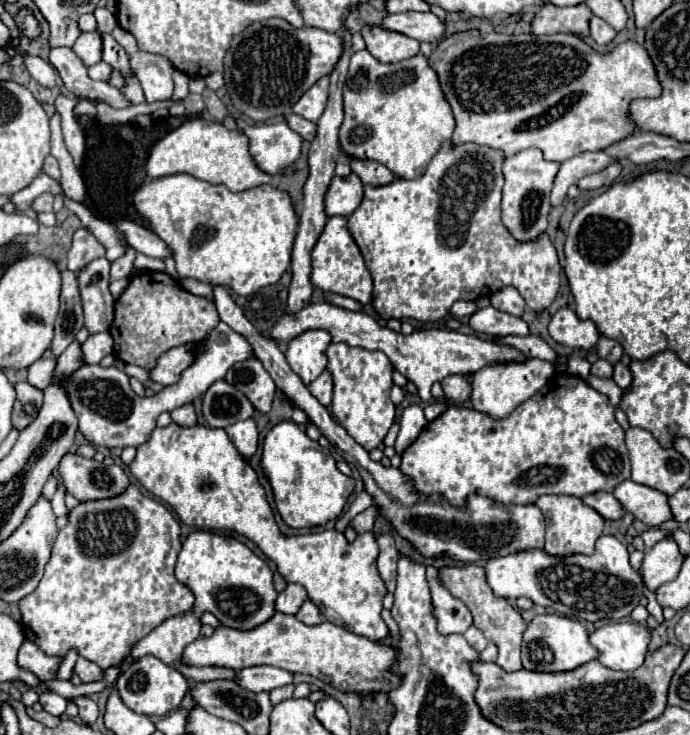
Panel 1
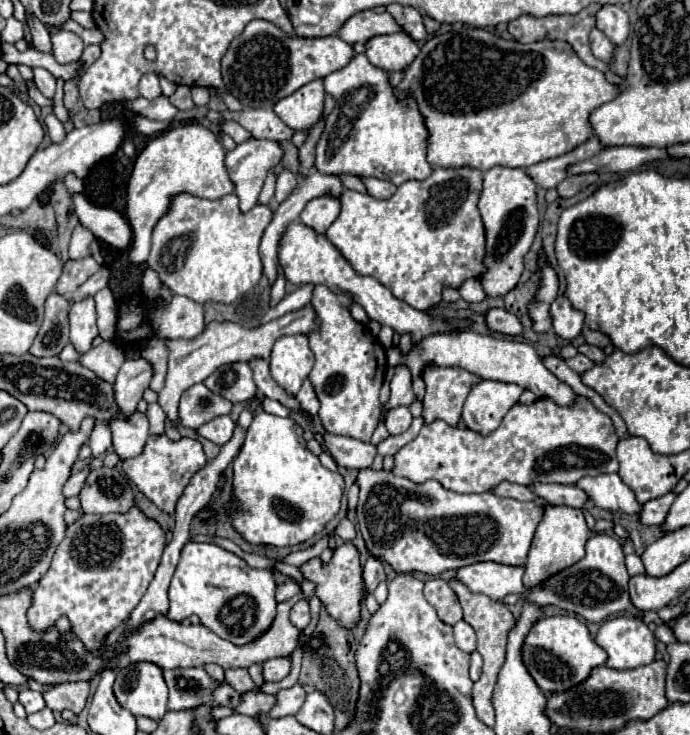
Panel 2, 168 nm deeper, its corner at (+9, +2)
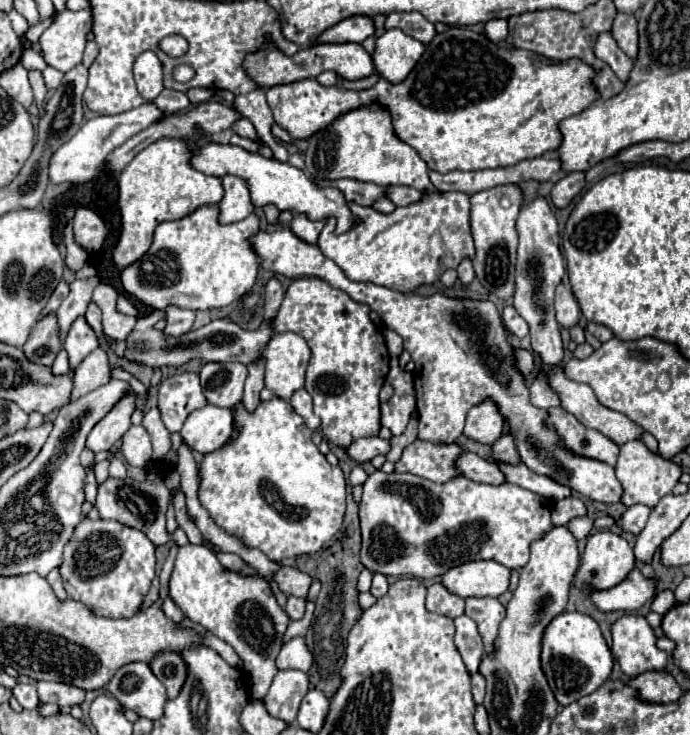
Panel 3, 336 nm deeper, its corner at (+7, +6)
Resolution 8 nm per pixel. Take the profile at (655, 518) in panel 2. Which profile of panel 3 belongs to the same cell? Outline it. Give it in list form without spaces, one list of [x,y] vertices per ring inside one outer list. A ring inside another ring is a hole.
[[[636,504],[636,506],[630,506],[618,520],[618,526],[622,532],[630,532],[634,536],[638,536],[642,532],[642,528],[646,526],[646,520],[650,516],[650,508],[642,506],[642,504]]]

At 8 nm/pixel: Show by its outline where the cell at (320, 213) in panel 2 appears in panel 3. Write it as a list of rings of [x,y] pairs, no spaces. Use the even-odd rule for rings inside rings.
[[[294,216],[292,218],[292,222],[290,222],[290,230],[300,238],[300,240],[304,240],[304,242],[308,242],[308,244],[316,244],[316,240],[318,240],[318,234],[320,234],[320,230],[324,228],[324,224],[326,224],[326,220],[318,220],[318,222],[312,222],[312,220],[308,220],[306,216]]]

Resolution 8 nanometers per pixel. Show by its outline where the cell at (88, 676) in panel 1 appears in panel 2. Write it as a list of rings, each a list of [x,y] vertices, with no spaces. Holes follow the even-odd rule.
[[[64,682],[52,688],[50,692],[44,694],[46,706],[62,712],[62,710],[72,710],[74,714],[80,714],[86,706],[90,694],[90,684],[88,682]]]

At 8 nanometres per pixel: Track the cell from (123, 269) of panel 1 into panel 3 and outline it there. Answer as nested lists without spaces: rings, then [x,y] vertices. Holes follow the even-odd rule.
[[[88,278],[88,280],[74,280],[70,284],[70,294],[62,300],[60,308],[56,310],[56,320],[58,320],[58,328],[60,328],[60,340],[64,342],[72,322],[78,316],[84,316],[90,300],[92,300],[92,292],[98,286],[98,278]]]

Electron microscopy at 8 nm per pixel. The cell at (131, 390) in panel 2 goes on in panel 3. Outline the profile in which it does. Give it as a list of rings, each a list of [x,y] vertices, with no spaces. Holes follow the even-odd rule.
[[[134,394],[122,398],[110,412],[104,416],[88,434],[86,448],[92,452],[112,450],[112,446],[124,436],[130,428],[130,416],[134,412]]]

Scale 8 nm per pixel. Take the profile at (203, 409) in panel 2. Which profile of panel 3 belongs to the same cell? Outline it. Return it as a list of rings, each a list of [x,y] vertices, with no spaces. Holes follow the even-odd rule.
[[[184,372],[162,380],[158,388],[158,408],[162,414],[162,422],[170,432],[180,432],[186,416],[202,408],[206,398],[202,394],[198,374]]]

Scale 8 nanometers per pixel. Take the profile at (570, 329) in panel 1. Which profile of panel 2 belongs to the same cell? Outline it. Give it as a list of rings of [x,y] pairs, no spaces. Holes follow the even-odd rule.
[[[558,296],[552,306],[550,306],[550,316],[552,316],[552,330],[564,338],[564,340],[574,340],[584,326],[584,314],[580,310],[574,310],[572,304],[568,302],[566,296]]]

